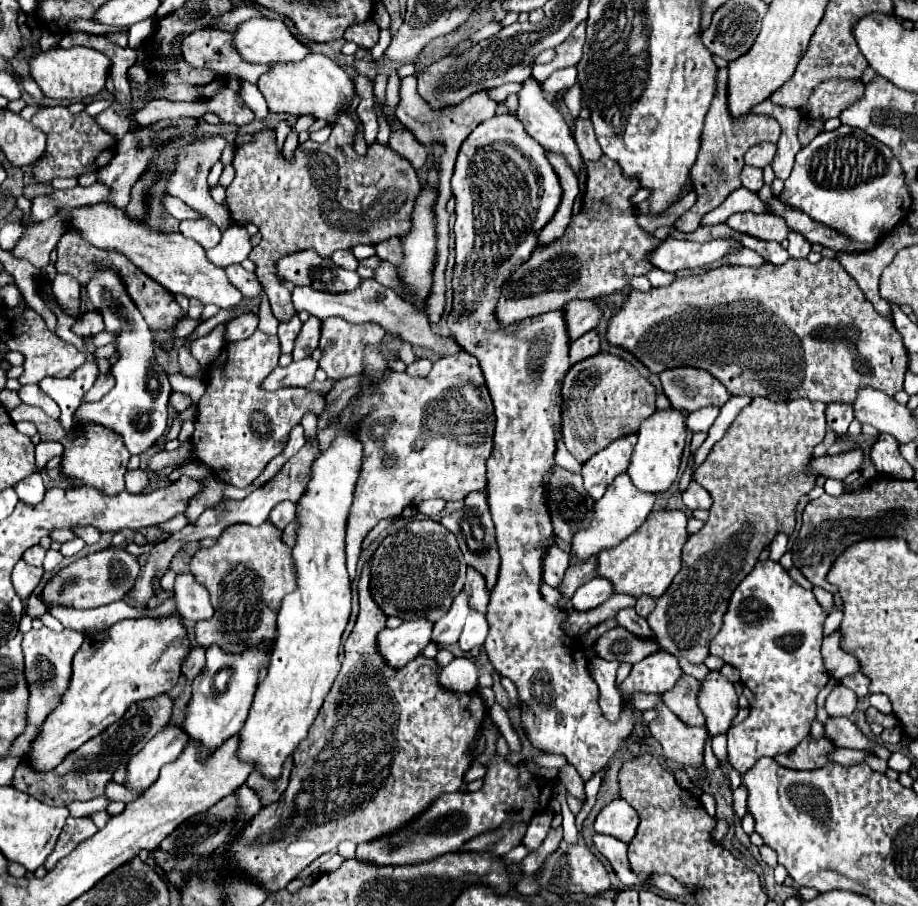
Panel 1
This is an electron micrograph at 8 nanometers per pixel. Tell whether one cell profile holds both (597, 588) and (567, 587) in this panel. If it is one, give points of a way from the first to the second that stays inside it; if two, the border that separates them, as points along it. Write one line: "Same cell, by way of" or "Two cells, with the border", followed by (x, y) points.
Two cells, with the border (571, 599), (574, 596), (574, 593), (578, 590), (578, 587), (584, 586), (584, 583), (588, 583), (588, 581), (595, 579), (597, 576)

